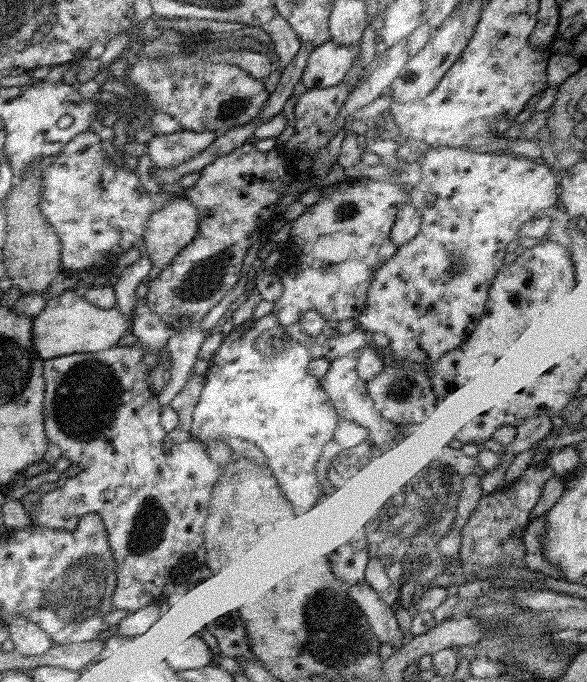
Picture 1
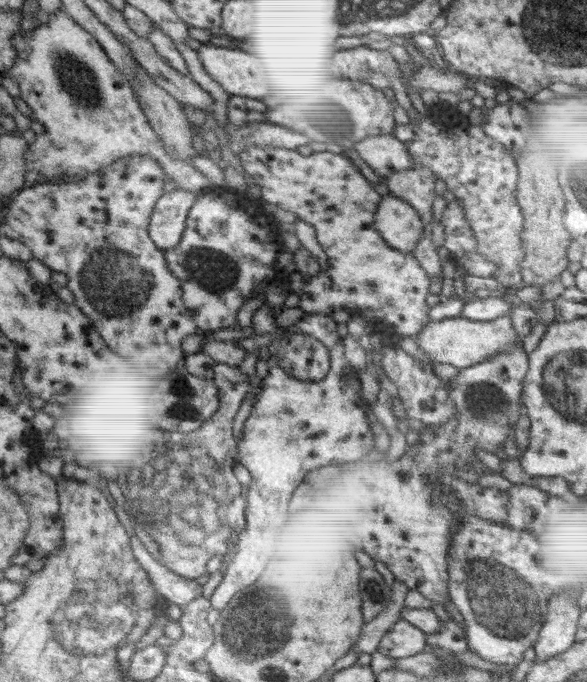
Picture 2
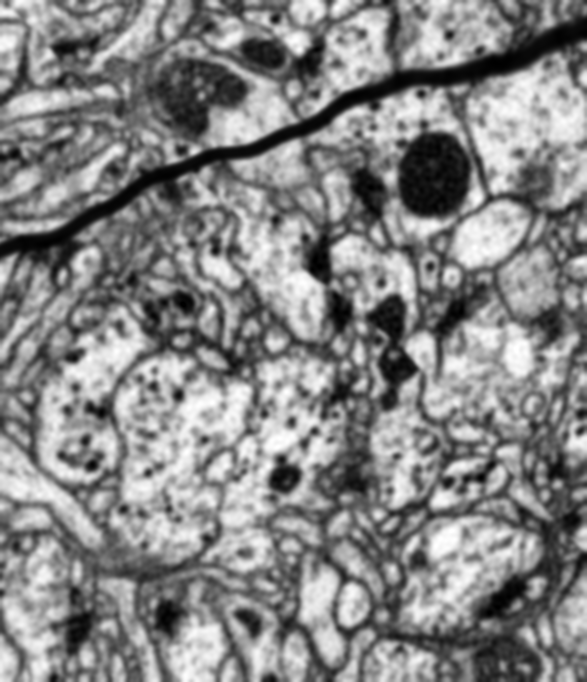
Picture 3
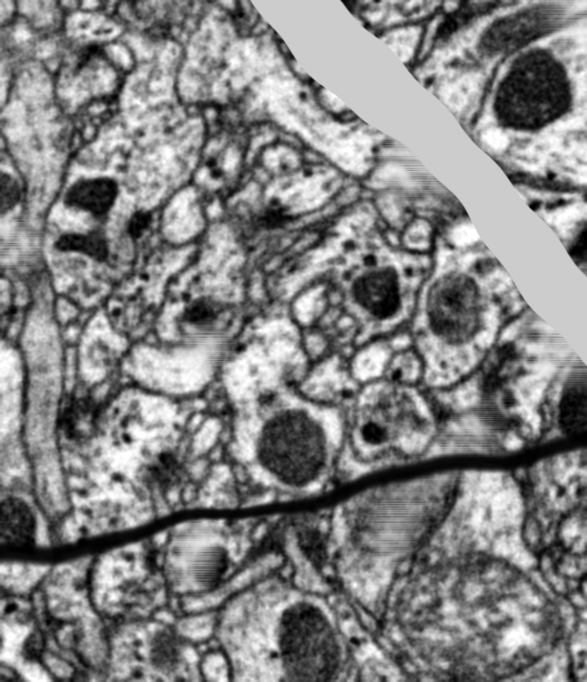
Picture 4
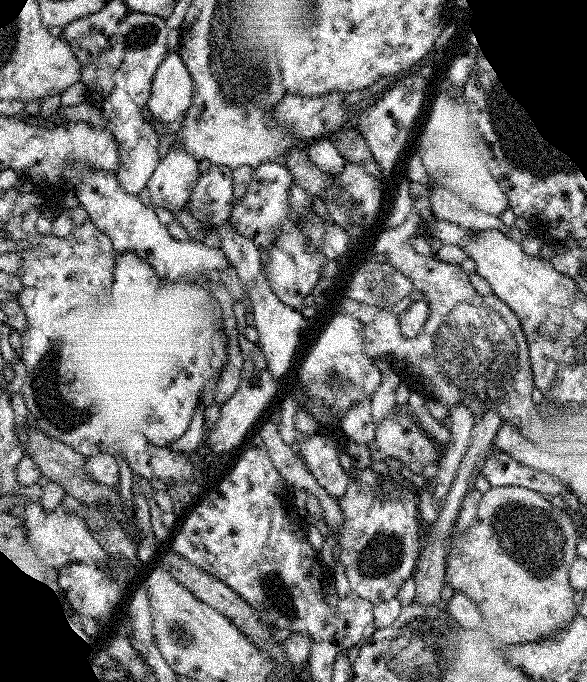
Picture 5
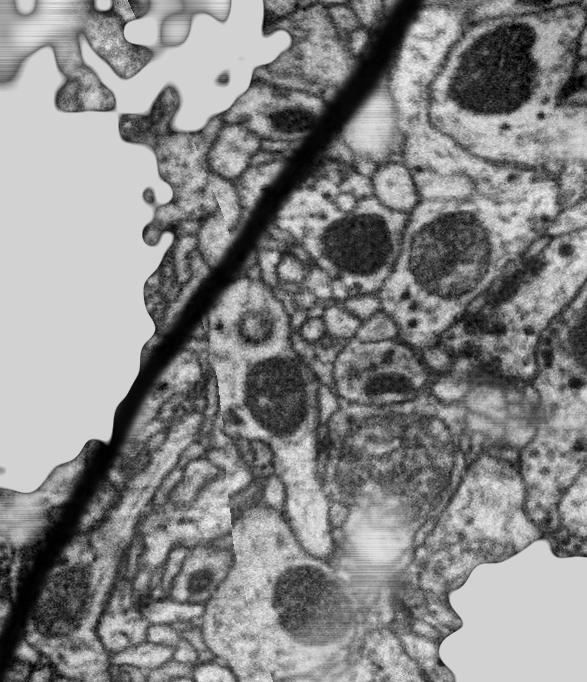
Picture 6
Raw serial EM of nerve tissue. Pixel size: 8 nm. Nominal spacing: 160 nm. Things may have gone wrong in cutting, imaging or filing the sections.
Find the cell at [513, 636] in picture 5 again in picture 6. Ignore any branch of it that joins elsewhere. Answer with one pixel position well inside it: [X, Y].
[282, 612]

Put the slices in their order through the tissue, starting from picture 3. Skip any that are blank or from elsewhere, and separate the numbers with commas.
3, 1, 2, 6, 4, 5

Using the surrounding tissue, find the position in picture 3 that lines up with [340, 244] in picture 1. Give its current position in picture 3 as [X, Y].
[278, 447]

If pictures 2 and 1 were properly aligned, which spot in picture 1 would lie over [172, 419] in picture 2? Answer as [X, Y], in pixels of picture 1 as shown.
[405, 407]

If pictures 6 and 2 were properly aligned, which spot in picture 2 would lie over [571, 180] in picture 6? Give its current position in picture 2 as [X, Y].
[2, 201]

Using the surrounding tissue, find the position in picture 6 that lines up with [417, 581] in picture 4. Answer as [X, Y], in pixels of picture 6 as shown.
[429, 554]

